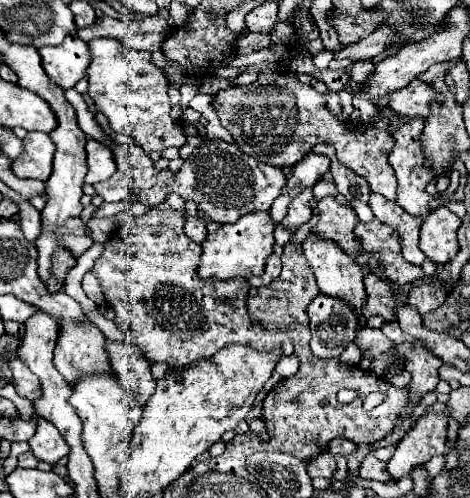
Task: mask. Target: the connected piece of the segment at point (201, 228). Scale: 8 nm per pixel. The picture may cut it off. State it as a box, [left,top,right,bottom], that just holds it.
[185,202,207,244]

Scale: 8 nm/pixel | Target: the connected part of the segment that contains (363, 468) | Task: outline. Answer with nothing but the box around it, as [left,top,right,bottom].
[359,454,389,482]

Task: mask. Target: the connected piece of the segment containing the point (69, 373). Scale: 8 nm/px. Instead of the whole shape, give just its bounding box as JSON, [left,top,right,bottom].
[55,318,111,386]

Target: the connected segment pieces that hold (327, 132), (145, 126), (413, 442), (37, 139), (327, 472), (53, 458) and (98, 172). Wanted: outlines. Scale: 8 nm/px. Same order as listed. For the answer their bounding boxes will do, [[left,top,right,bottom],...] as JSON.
[[211,70,397,200],[87,38,187,152],[387,412,449,482],[11,132,53,180],[307,452,335,478],[29,424,69,464],[85,140,117,184]]

